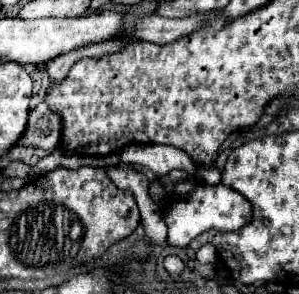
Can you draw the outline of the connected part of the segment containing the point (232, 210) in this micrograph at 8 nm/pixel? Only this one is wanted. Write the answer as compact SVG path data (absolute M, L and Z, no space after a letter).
M200 182L196 186L192 196L176 200L164 210L164 222L168 226L168 242L172 246L180 246L180 248L188 246L196 236L200 236L202 232L206 232L210 228L240 230L242 226L246 226L246 222L250 222L250 218L252 218L252 206L244 196L240 196L238 192L234 192L222 184L208 186L204 182Z

